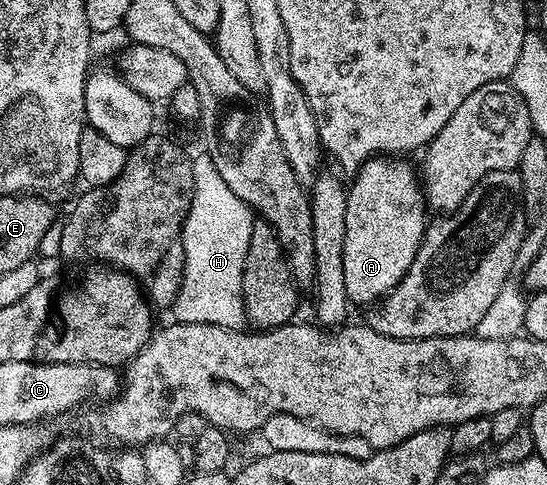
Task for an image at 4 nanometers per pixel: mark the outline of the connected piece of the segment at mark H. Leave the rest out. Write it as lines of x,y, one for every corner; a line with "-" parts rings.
207,155
193,157
193,202
181,228
181,246
185,266
181,286
171,306
180,324
211,323
228,329
246,324
243,299
243,263
255,214
215,171

